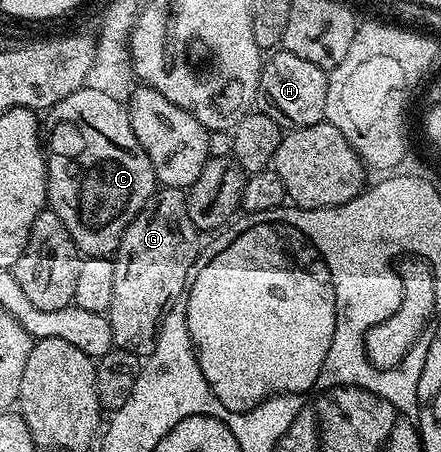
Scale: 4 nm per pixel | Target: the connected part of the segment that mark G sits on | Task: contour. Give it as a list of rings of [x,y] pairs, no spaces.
[[[160,186],[151,200],[137,213],[137,217],[125,229],[119,247],[114,253],[113,301],[109,318],[113,329],[113,344],[120,351],[128,351],[140,357],[152,355],[163,319],[187,288],[187,278],[201,250],[201,232],[189,217],[186,194],[178,187]]]

